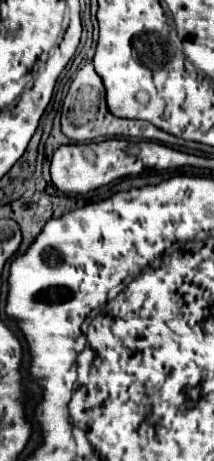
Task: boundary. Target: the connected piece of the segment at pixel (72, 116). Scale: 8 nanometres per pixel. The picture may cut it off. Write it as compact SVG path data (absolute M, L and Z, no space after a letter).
M93 64L83 66L77 72L75 80L71 82L67 98L63 102L61 124L63 124L63 134L69 136L73 142L95 142L99 138L125 136L125 138L141 138L141 140L153 140L153 142L163 142L169 146L185 146L187 148L187 140L169 136L167 132L153 128L153 124L145 124L145 120L121 120L121 118L113 116L105 104L105 84L101 84L101 78L95 74Z

